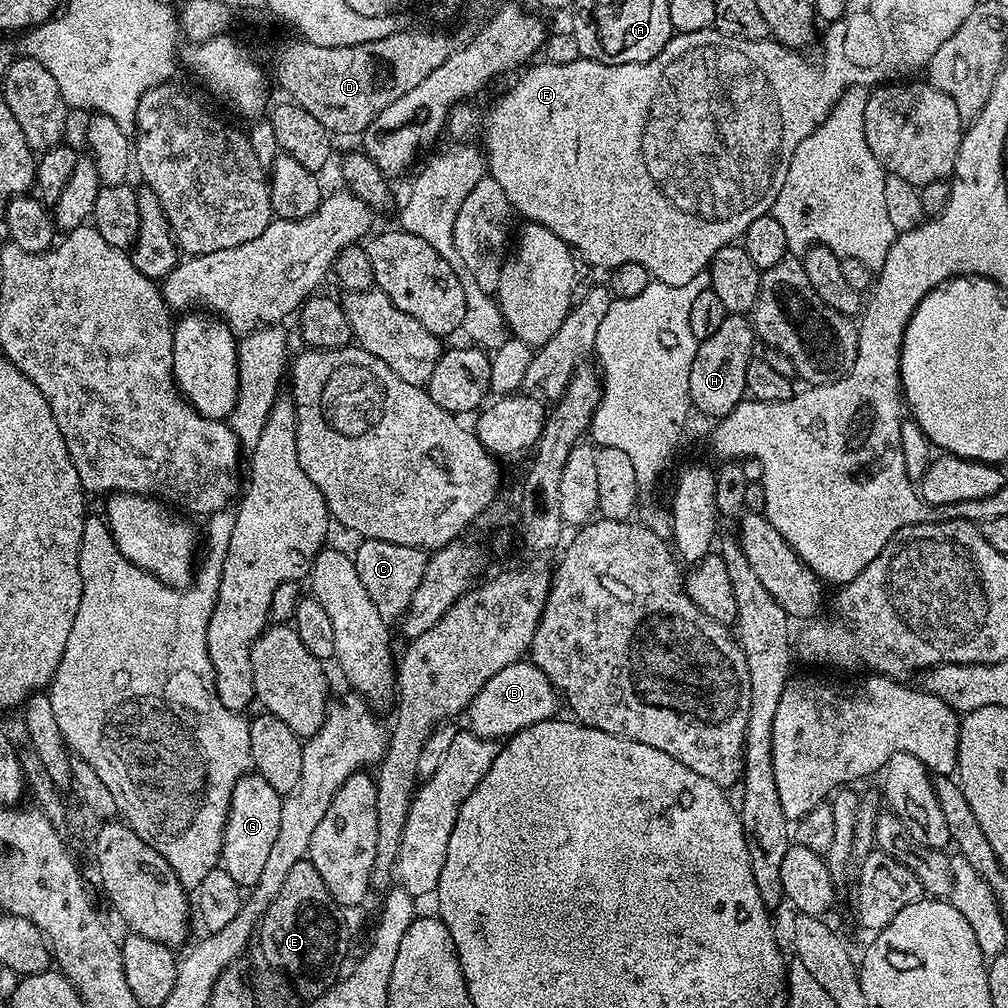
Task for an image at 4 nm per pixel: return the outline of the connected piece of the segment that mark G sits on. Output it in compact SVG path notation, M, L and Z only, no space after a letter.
M249 774L242 777L234 786L234 794L230 798L230 810L228 811L228 821L224 823L224 841L220 851L220 864L238 882L242 890L250 890L262 878L262 869L266 867L266 861L270 854L270 849L274 847L274 842L278 838L278 825L282 819L282 798L266 778Z

